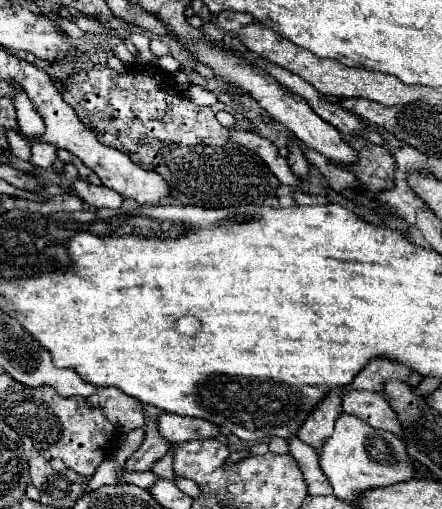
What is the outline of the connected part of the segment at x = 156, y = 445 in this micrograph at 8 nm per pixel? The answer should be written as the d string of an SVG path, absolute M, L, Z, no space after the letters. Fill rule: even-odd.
M150 419L146 423L146 439L144 439L142 447L126 463L126 471L148 471L148 469L152 469L152 465L164 457L168 447L170 447L168 441L162 439L158 429L156 429L156 421Z

